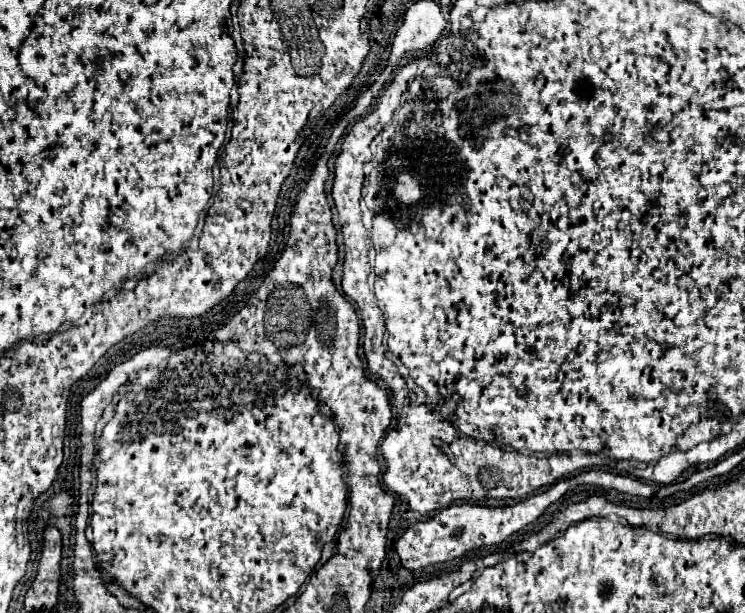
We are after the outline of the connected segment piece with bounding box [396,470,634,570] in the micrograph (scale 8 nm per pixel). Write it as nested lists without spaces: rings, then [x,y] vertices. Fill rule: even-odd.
[[[588,470],[578,476],[572,476],[568,480],[560,480],[554,486],[550,486],[544,492],[538,492],[534,496],[528,496],[524,500],[518,500],[516,504],[510,506],[478,506],[478,504],[452,504],[444,510],[440,510],[434,518],[426,522],[412,524],[396,542],[396,552],[400,556],[400,562],[406,570],[422,570],[426,566],[442,564],[454,558],[464,556],[466,552],[488,546],[488,544],[500,544],[506,540],[510,534],[518,532],[526,524],[534,522],[554,500],[558,500],[562,494],[572,490],[578,484],[592,484],[592,486],[604,486],[604,488],[614,488],[618,492],[634,494],[634,478],[626,474],[612,474],[612,472],[602,472],[602,470]]]

